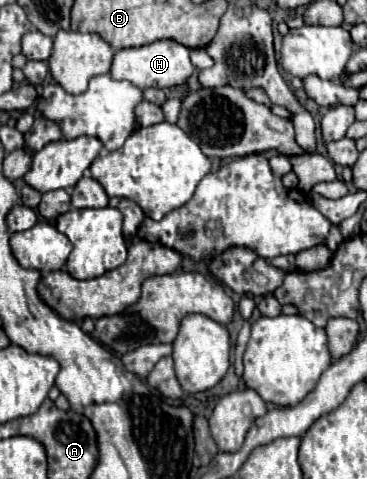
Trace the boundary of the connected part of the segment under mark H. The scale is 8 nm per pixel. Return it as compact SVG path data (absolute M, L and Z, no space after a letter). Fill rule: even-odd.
M156 40L146 46L118 50L114 54L112 68L110 68L110 76L114 80L128 80L128 82L136 84L140 90L146 90L150 86L152 88L170 88L170 86L184 84L192 76L192 72L194 72L194 66L190 62L190 50L174 40Z

